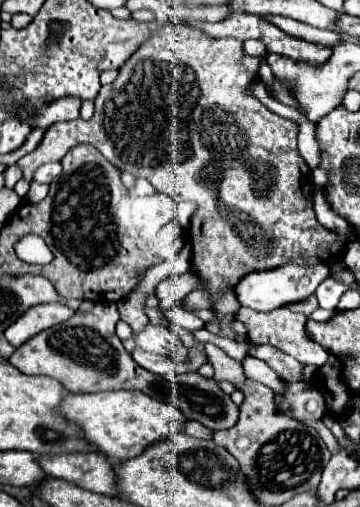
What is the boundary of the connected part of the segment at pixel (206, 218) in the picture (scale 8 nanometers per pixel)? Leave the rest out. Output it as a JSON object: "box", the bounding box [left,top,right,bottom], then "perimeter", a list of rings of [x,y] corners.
{"box":[16,21,344,381],"perimeter":[[[172,21],[140,45],[132,59],[128,59],[128,63],[120,69],[114,83],[100,89],[96,97],[96,113],[90,121],[76,119],[54,123],[36,151],[28,153],[24,159],[18,159],[16,167],[20,167],[26,181],[32,181],[34,171],[42,163],[62,161],[68,149],[88,143],[94,145],[114,167],[128,171],[134,177],[148,179],[172,201],[194,201],[198,209],[190,219],[190,269],[198,277],[196,289],[206,291],[212,301],[210,309],[214,319],[206,323],[206,329],[244,343],[252,357],[266,361],[282,379],[298,381],[302,379],[302,365],[294,357],[288,357],[272,345],[254,345],[246,335],[232,331],[230,325],[238,311],[232,287],[242,275],[256,267],[272,269],[290,261],[332,261],[342,255],[344,249],[340,249],[338,237],[324,229],[314,217],[310,169],[296,149],[298,127],[290,119],[282,119],[266,109],[260,99],[248,91],[260,79],[260,61],[262,59],[244,55],[238,39],[210,39],[198,29]]]}

